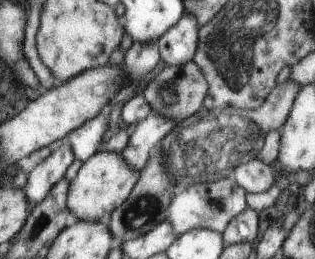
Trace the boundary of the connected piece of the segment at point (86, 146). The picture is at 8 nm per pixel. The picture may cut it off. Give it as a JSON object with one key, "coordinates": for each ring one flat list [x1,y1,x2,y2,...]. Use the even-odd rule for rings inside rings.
{"coordinates":[[98,114,97,118,89,119,88,123,84,123,67,135,66,139,70,144,74,160,85,162,95,152,95,145,101,142,107,126,108,116]]}

